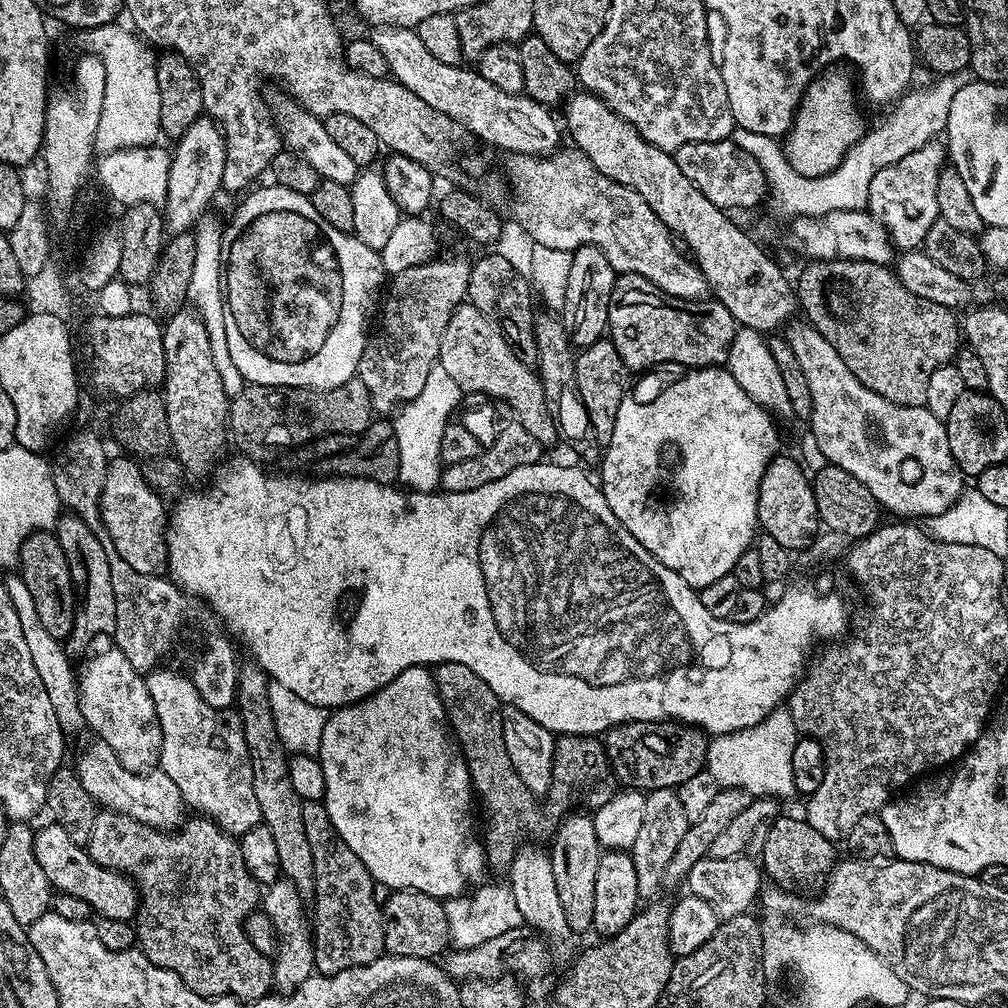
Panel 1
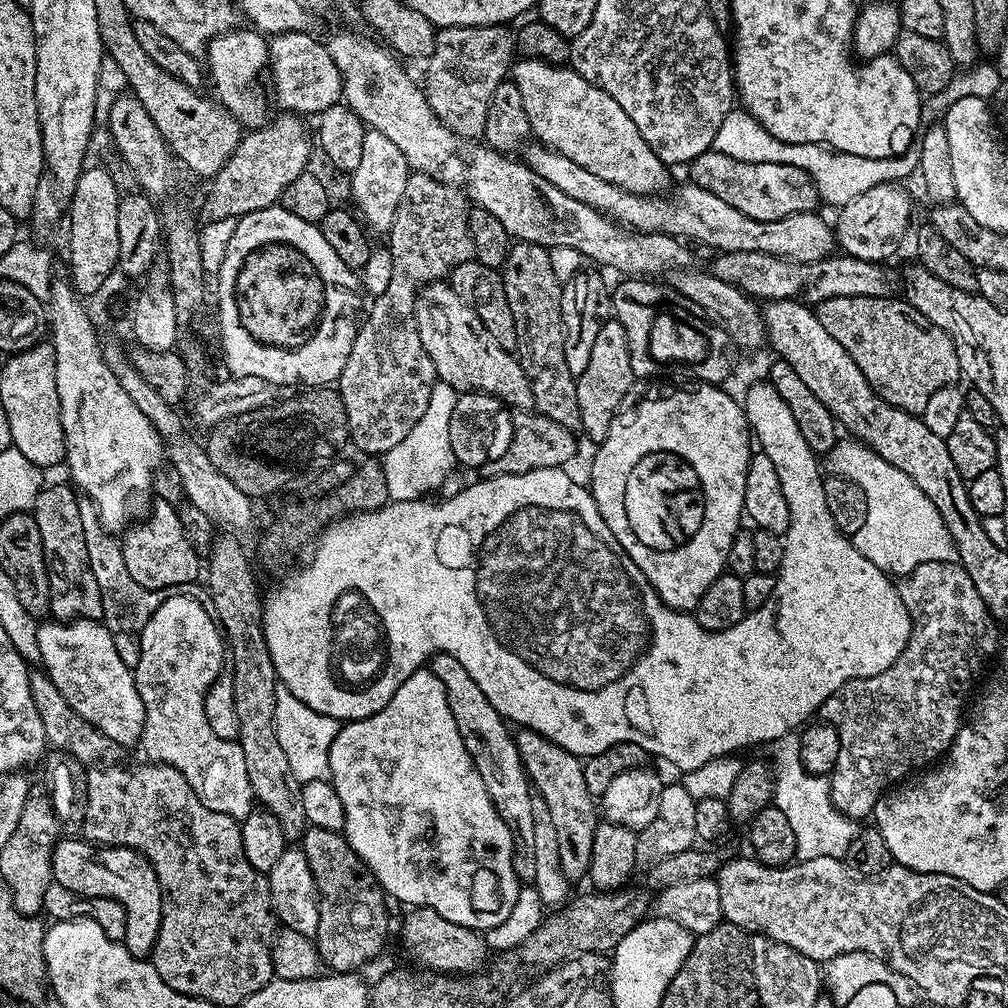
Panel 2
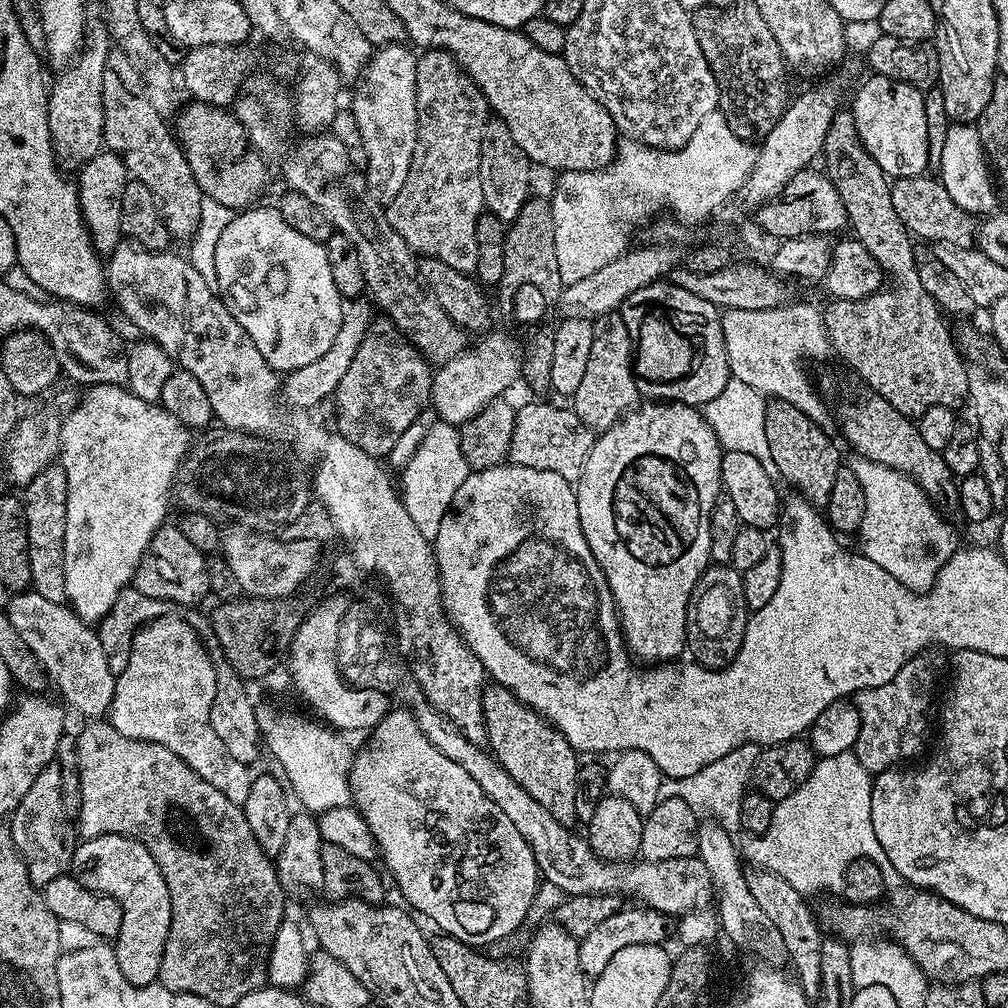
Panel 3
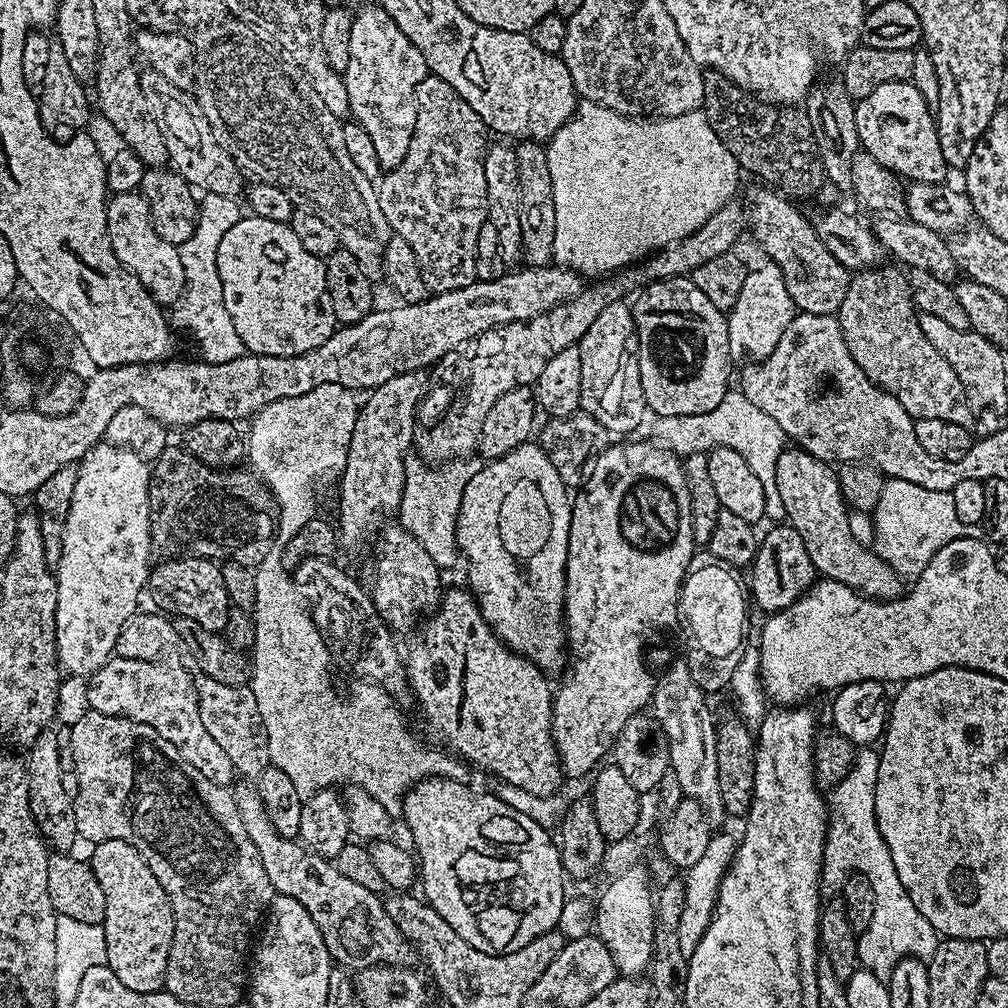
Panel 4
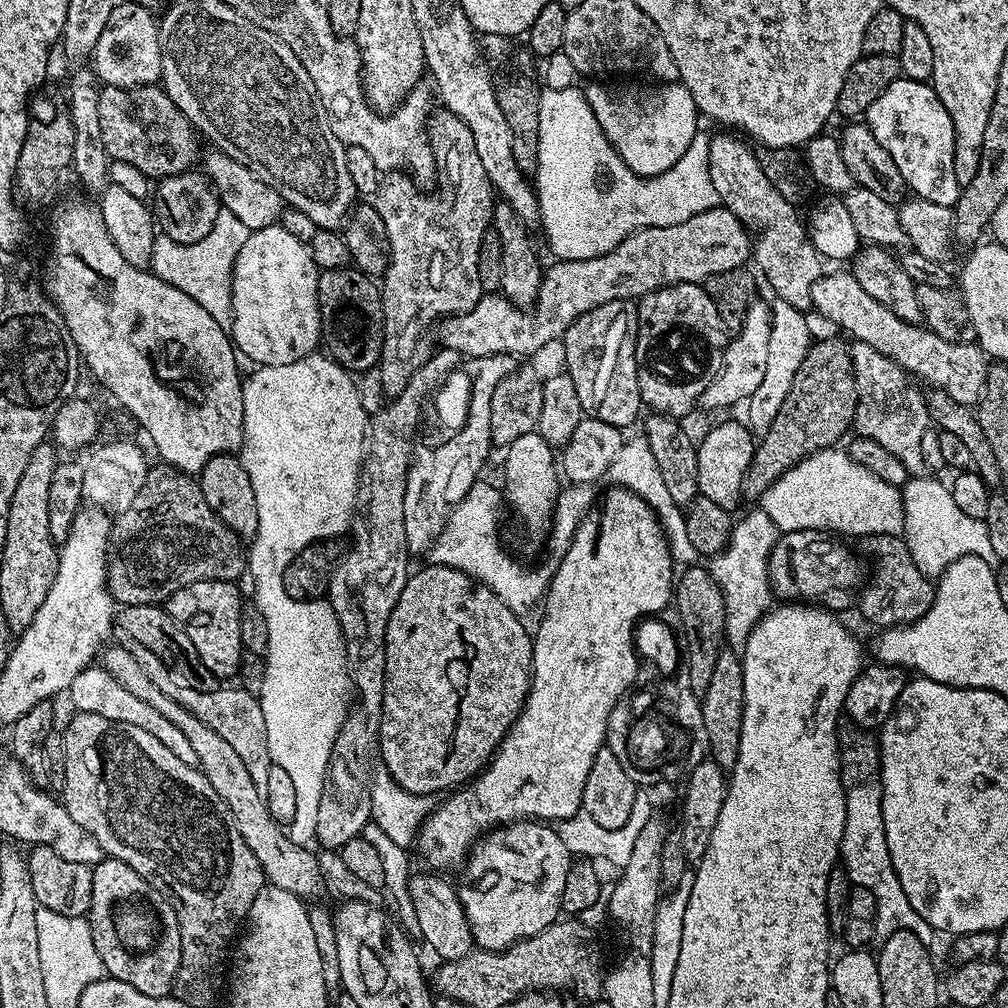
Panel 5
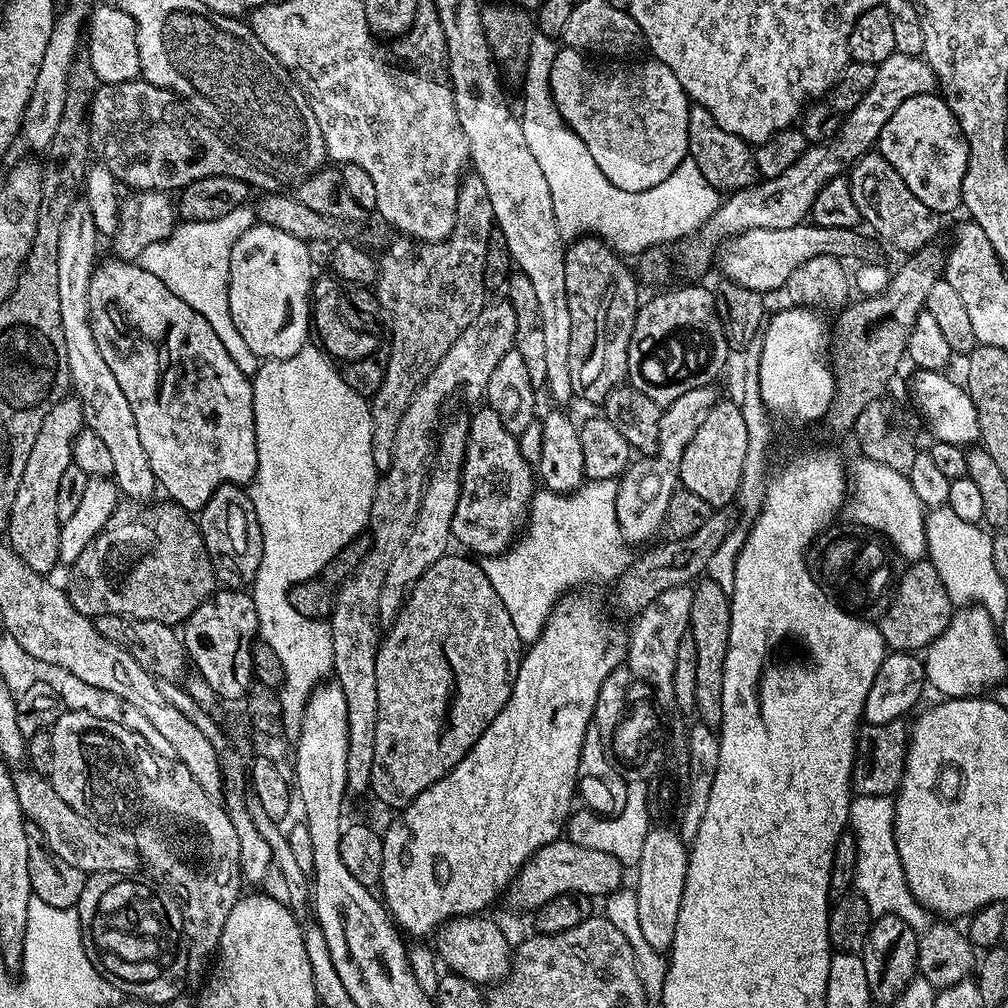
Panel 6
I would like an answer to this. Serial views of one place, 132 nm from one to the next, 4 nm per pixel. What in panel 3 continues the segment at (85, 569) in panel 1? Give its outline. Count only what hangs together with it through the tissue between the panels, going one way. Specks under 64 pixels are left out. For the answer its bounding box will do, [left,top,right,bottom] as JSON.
[22,462,68,603]

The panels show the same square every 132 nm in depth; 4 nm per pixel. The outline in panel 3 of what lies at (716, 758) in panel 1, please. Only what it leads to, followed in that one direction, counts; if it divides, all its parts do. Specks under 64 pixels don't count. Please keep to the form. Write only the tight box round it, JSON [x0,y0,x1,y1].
[737,751,891,893]

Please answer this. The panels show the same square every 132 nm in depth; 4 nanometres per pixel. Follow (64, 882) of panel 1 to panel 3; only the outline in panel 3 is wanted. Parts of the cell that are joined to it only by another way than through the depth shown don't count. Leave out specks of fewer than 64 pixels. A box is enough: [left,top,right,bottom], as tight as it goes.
[70,834,172,986]

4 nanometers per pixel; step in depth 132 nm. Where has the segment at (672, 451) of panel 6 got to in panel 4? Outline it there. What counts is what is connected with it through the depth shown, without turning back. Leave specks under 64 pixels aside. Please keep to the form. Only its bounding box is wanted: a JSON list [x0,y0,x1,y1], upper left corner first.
[727,262,797,362]

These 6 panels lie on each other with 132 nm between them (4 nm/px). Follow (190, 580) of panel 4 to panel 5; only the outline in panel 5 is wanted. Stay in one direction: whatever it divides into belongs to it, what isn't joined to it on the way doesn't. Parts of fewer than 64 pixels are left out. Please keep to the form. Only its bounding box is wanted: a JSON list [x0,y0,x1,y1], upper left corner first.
[166,580,245,678]

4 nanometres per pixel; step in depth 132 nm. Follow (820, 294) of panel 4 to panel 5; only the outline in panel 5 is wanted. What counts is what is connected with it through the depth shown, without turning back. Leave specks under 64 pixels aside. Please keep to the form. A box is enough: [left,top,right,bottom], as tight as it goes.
[708,134,824,311]

